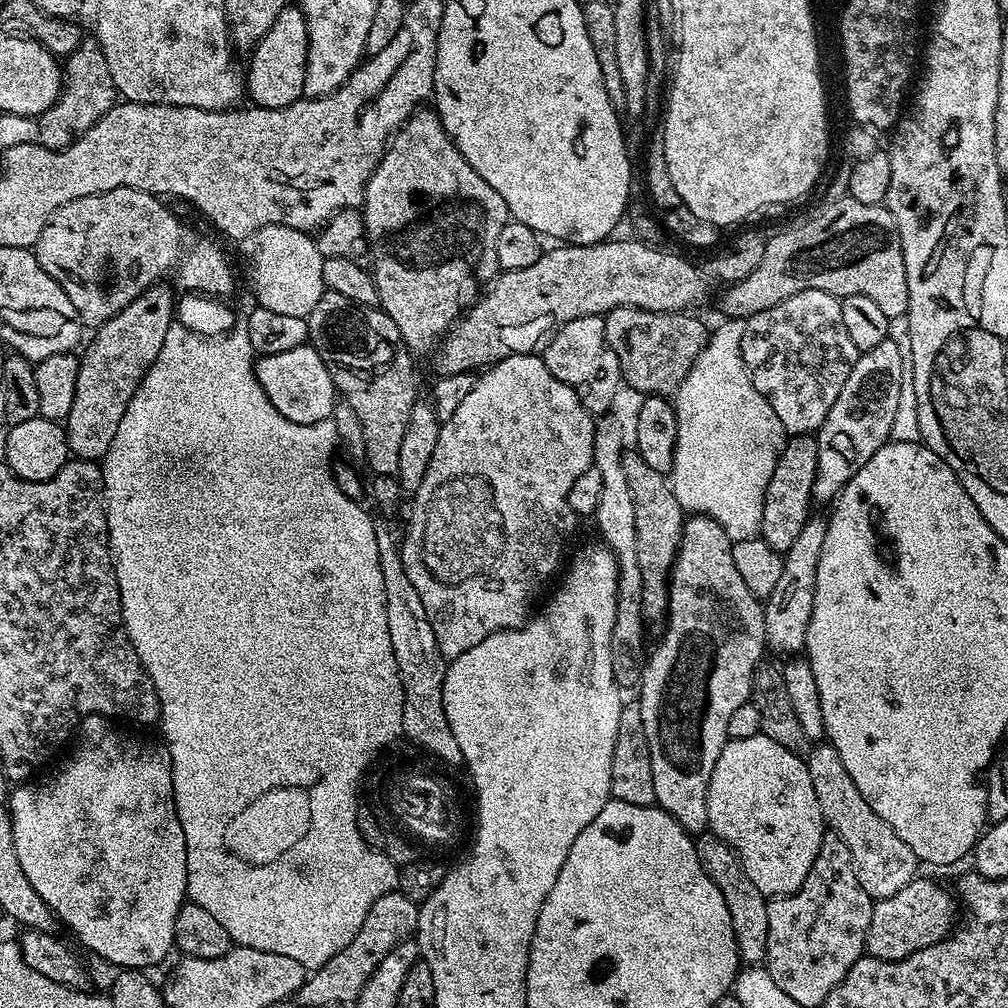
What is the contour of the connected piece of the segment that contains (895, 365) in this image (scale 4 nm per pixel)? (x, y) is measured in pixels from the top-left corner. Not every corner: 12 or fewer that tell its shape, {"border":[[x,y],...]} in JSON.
{"border":[[906,352],[859,353],[815,433],[818,473],[889,443]]}

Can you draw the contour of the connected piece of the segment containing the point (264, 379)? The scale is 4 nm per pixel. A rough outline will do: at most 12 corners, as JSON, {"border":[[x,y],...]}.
{"border":[[311,344],[259,357],[256,380],[290,422],[332,414],[338,393]]}

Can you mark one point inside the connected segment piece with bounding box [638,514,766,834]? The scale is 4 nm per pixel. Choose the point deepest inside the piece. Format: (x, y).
(700, 671)

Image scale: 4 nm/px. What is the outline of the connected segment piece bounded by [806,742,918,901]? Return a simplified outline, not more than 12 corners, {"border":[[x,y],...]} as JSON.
{"border":[[838,750],[807,753],[822,818],[873,901],[917,879],[914,850],[858,794]]}

